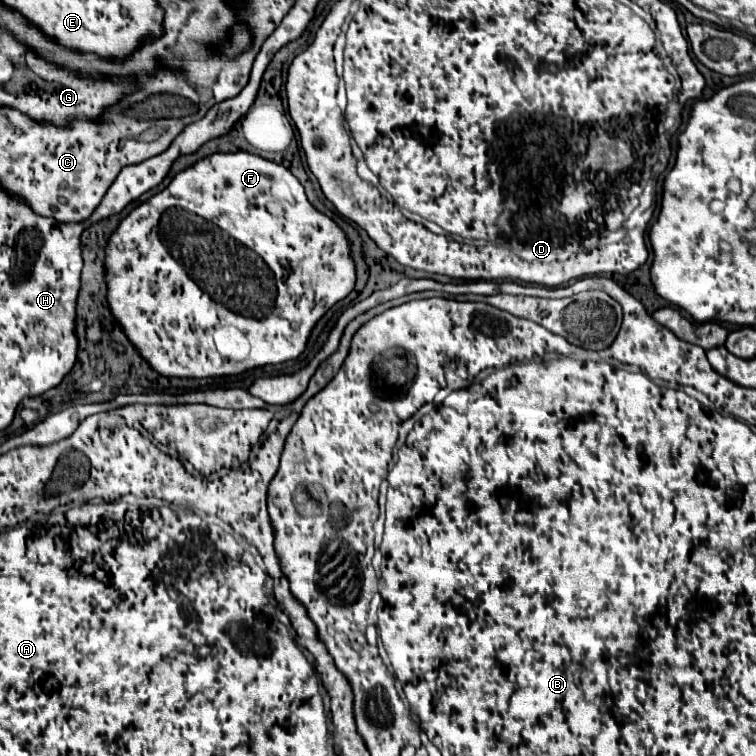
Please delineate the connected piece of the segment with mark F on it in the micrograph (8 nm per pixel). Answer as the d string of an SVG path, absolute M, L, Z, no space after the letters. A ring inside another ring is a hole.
M247 152L211 154L199 160L197 164L193 164L191 168L179 172L163 192L145 200L119 224L105 252L107 252L105 266L107 266L107 284L109 284L107 300L111 306L111 312L115 314L123 330L127 330L127 336L133 340L133 344L139 348L141 356L151 364L151 368L155 368L163 376L177 376L177 378L235 376L257 366L279 364L279 362L297 358L305 348L311 326L335 302L343 300L355 286L355 266L349 256L349 242L345 238L345 232L331 218L327 218L325 214L321 214L319 210L311 206L311 202L305 196L303 186L287 168L283 168L281 164L269 162L265 158L247 154ZM269 204L279 206L281 212L279 214L271 212L267 208Z

